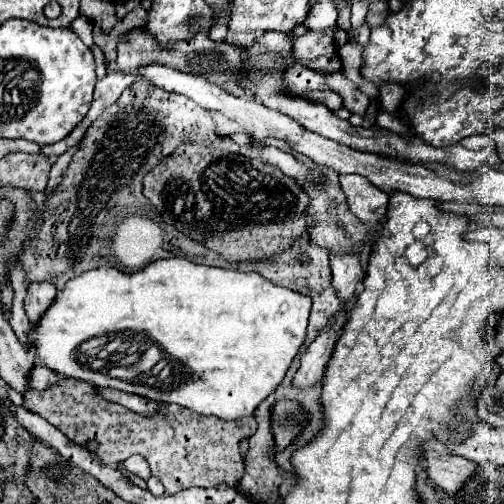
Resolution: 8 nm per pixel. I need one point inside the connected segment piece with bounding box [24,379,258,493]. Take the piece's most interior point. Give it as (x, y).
(184, 449)

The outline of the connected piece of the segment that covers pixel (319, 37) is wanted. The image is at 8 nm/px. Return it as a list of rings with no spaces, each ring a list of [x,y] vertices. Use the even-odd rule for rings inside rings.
[[[334,29],[328,31],[308,31],[302,37],[294,39],[294,57],[298,63],[310,69],[336,71],[340,69],[340,57],[332,39]]]

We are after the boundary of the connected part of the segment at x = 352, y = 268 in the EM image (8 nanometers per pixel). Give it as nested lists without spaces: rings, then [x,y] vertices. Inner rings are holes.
[[[330,255],[330,267],[332,267],[332,285],[338,291],[338,297],[342,301],[348,301],[354,291],[358,281],[364,277],[364,263],[360,255]]]

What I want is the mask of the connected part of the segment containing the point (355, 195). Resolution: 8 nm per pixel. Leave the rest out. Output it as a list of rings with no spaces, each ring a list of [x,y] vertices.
[[[360,175],[338,177],[338,183],[346,195],[350,213],[354,213],[360,223],[368,227],[368,233],[374,235],[378,231],[378,223],[384,219],[390,195],[376,189],[376,185]]]

